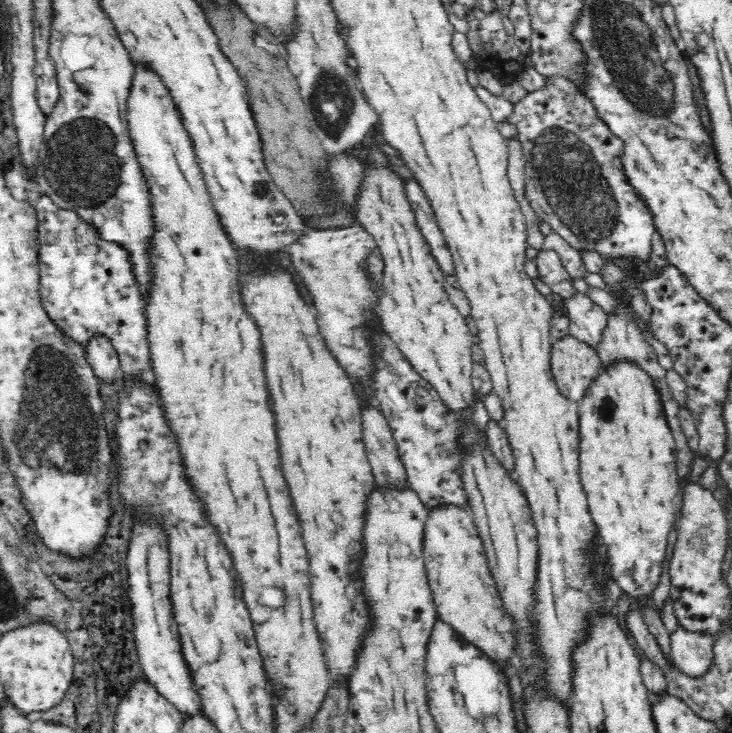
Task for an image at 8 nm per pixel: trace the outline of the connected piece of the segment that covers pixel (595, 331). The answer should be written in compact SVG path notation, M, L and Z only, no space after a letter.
M576 293L565 299L566 312L570 318L569 336L585 342L592 349L600 346L608 328L609 315L588 295Z

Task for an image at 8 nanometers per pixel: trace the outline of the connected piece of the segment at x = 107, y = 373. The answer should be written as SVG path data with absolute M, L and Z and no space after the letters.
M104 333L90 334L85 348L88 362L100 380L112 381L122 376L120 357L109 336Z

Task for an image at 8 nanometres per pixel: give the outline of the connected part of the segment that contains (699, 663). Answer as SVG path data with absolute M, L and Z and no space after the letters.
M680 626L672 634L672 654L678 670L690 678L700 678L712 668L715 640L688 634Z

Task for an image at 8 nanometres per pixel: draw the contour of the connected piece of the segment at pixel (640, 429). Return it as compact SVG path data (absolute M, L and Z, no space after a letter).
M620 364L612 368L605 369L604 372L597 378L596 384L592 386L590 394L586 398L579 401L579 415L580 415L580 442L579 442L579 477L583 484L584 492L586 493L587 505L590 506L589 513L592 514L598 532L600 532L600 543L602 550L606 550L604 555L609 568L609 576L612 579L614 587L618 593L623 592L628 594L630 598L634 598L640 602L641 600L648 600L653 597L654 590L658 588L660 580L662 580L662 572L664 572L664 562L668 558L668 534L672 530L676 506L674 506L674 498L678 494L678 488L684 484L684 479L678 476L677 471L677 448L675 445L675 438L667 425L664 418L664 411L662 411L662 403L660 403L659 395L656 393L650 377L646 376L644 371L632 364Z

